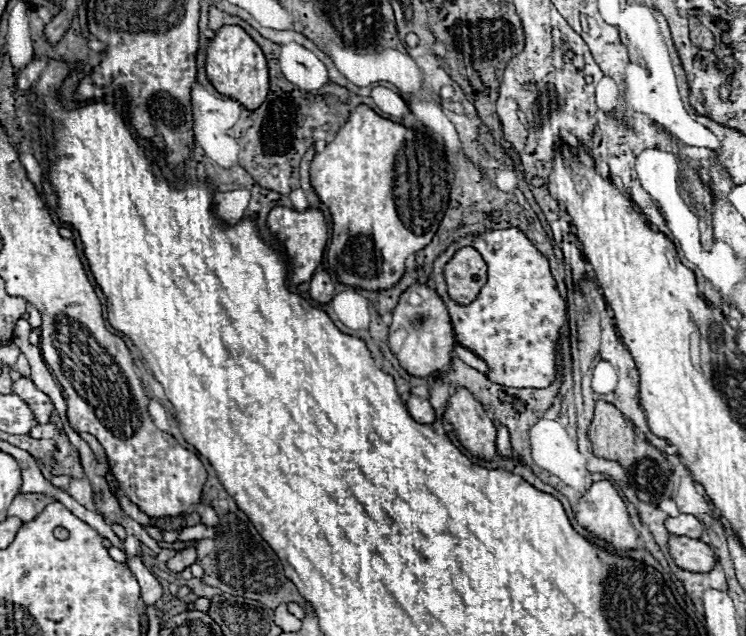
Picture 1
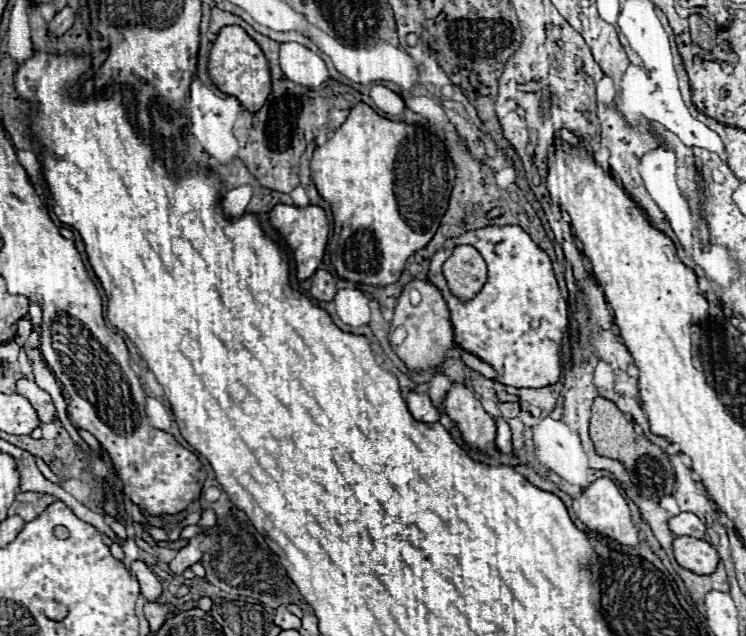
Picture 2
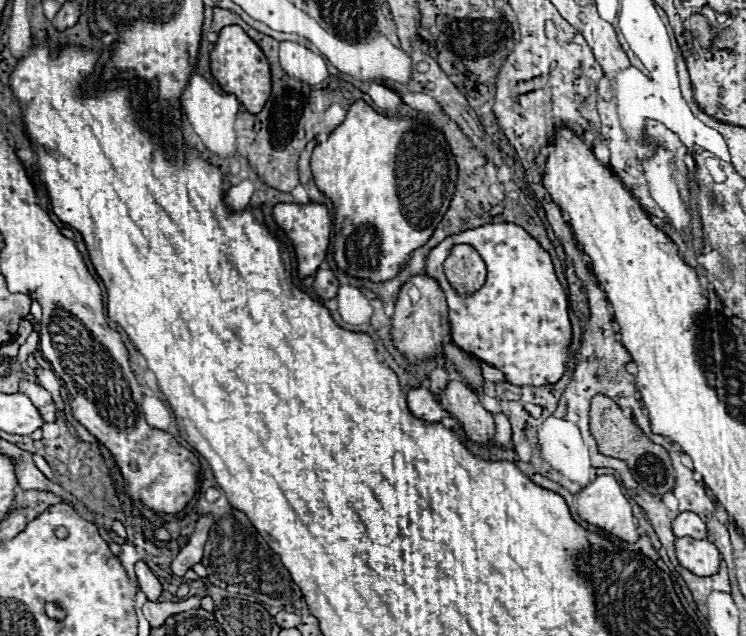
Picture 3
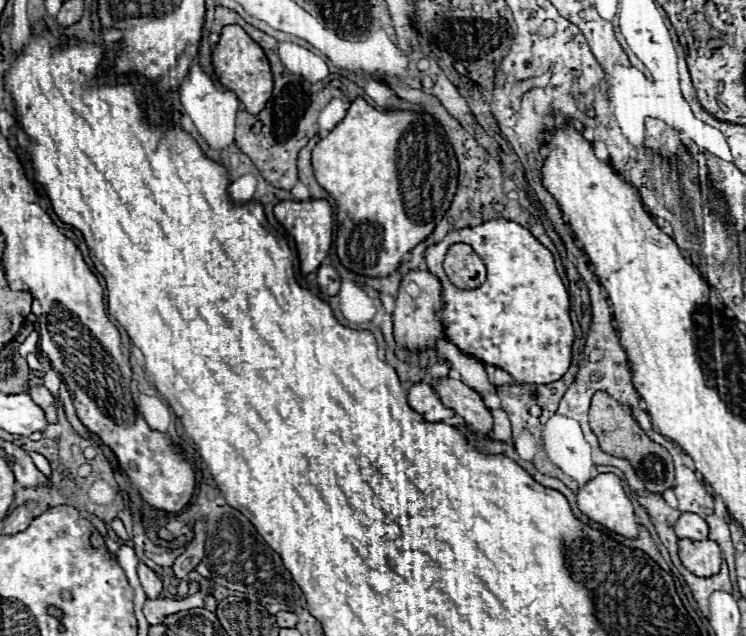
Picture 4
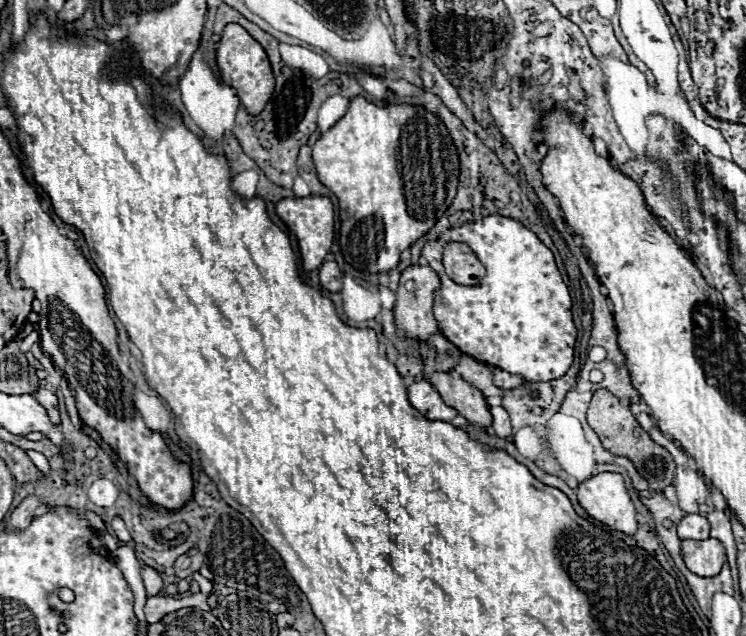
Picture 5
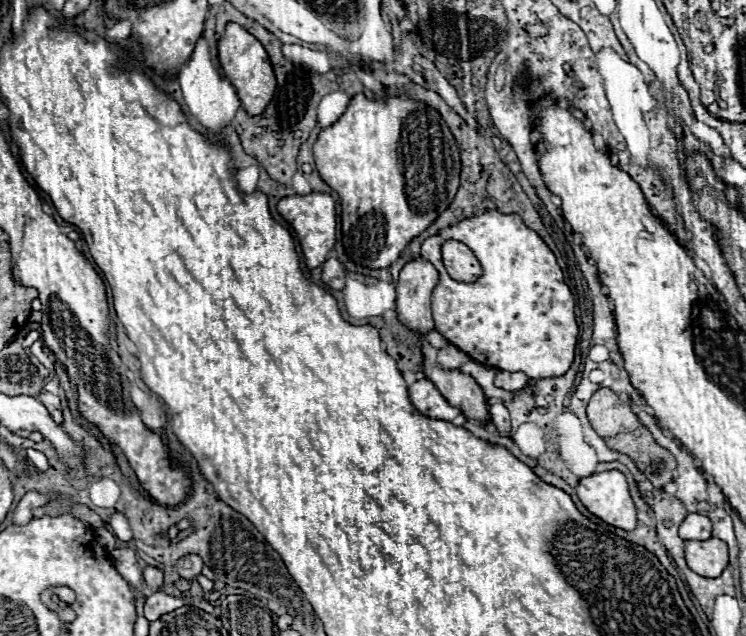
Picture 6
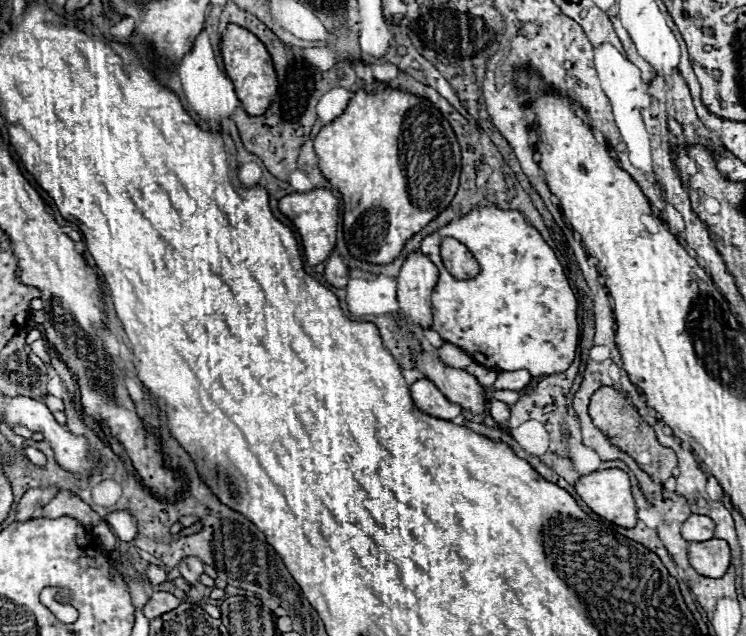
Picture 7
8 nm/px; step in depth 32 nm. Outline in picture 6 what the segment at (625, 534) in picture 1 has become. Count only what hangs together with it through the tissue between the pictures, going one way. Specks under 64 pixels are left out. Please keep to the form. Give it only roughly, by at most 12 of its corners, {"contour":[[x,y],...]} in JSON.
{"contour":[[622,472],[578,482],[576,494],[600,520],[636,528],[636,506]]}

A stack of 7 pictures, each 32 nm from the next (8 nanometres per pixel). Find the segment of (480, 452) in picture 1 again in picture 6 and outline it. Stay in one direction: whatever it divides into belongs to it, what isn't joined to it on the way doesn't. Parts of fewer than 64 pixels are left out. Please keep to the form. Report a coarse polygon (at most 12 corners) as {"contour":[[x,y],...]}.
{"contour":[[420,362],[462,414],[486,424],[486,396],[472,376]]}

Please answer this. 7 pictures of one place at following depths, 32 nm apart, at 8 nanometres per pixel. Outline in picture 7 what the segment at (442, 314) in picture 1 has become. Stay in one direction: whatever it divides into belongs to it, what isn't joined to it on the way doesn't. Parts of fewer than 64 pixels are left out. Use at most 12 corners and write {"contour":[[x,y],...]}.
{"contour":[[410,252],[398,272],[402,314],[424,330],[438,268]]}

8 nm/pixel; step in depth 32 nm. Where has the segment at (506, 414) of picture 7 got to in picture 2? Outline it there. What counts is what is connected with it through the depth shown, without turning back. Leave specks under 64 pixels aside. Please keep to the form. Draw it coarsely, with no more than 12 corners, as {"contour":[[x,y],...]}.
{"contour":[[496,416],[496,446],[512,450],[510,426]]}

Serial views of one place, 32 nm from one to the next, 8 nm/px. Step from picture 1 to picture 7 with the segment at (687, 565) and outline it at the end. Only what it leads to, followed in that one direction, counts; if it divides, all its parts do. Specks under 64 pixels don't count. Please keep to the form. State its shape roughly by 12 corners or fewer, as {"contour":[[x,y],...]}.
{"contour":[[712,538],[690,544],[698,574],[722,578],[730,566],[730,546]]}

